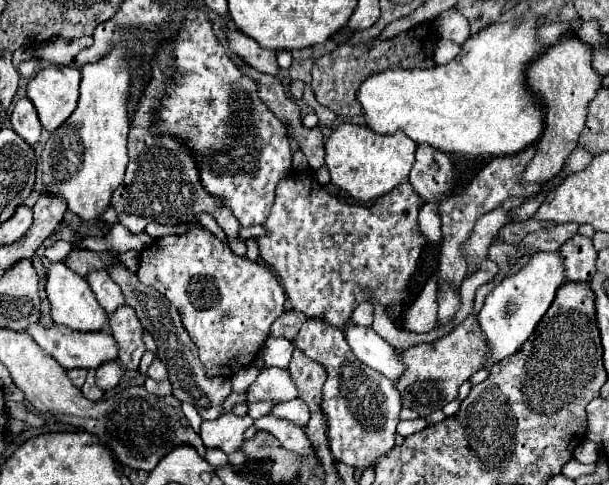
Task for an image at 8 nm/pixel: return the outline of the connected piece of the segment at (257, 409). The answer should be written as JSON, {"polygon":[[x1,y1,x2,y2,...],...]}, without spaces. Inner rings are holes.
{"polygon":[[257,402,257,404,249,404,249,416,253,418,253,420,257,420,257,418,261,418,261,416,265,416,265,414,269,414,269,410,273,408,275,404,267,404,267,402]]}

